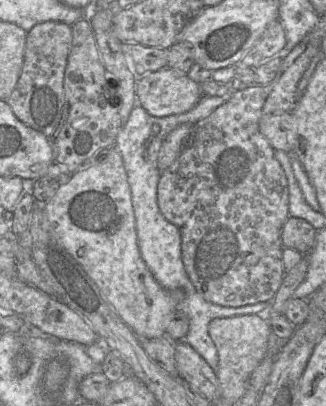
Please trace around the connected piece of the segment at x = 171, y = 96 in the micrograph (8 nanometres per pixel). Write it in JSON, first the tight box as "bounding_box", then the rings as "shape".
{"bounding_box":[136,67,201,117],"shape":[[[169,67],[149,72],[136,81],[137,105],[155,117],[185,113],[196,105],[201,96],[200,84],[190,79],[187,73]]]}

